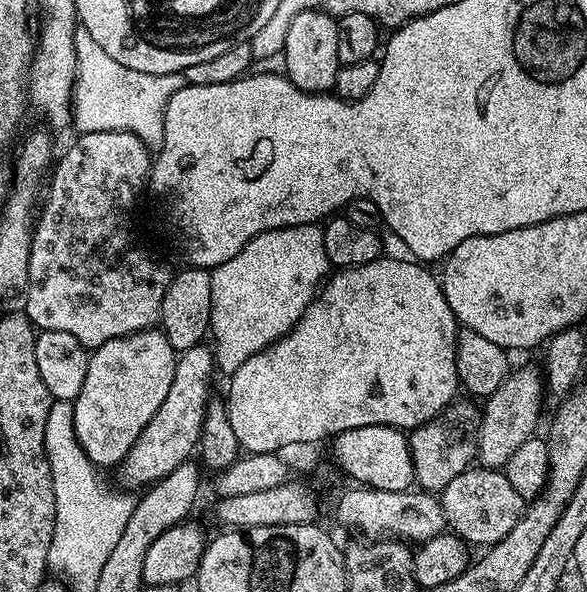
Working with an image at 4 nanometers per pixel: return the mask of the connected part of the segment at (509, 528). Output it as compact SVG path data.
M468 468L461 472L461 476L445 484L438 500L443 509L446 529L472 547L490 548L505 540L505 536L513 532L513 524L517 524L525 509L524 498L517 496L502 469Z

